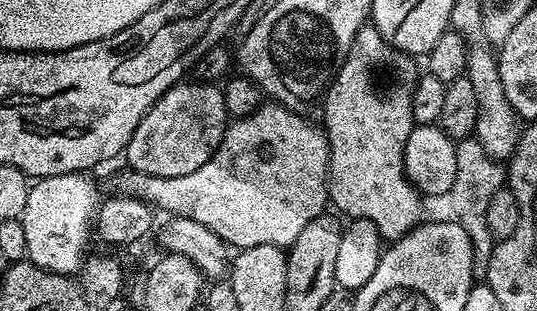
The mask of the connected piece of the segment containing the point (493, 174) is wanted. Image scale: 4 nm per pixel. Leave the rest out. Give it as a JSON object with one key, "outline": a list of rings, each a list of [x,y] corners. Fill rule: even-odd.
{"outline":[[[477,141],[460,142],[456,149],[456,159],[456,179],[449,194],[449,205],[454,213],[452,216],[469,234],[471,247],[474,249],[473,277],[481,281],[487,276],[489,257],[495,244],[486,223],[486,207],[490,198],[504,186],[505,171],[500,160],[491,159]]]}

